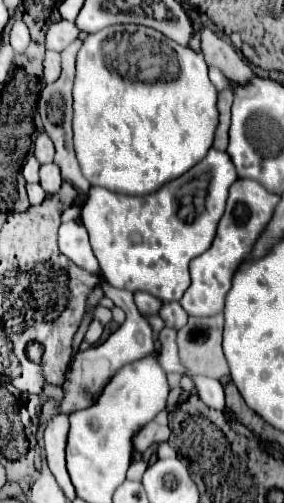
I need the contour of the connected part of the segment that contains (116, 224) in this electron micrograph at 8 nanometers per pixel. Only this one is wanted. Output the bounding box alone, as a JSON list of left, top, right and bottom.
[81,147,235,303]

